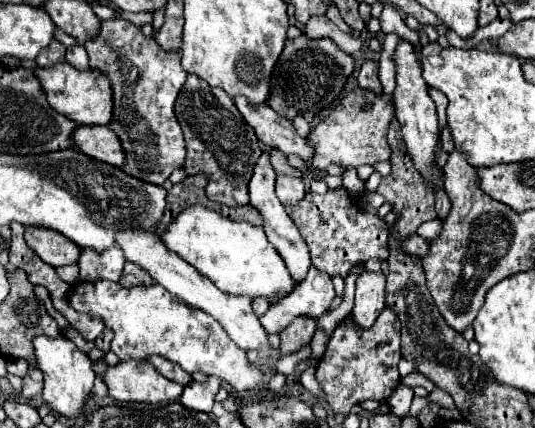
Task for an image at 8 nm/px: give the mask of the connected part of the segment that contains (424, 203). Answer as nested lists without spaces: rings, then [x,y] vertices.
[[[396,117],[390,121],[388,143],[390,143],[390,149],[392,149],[392,155],[390,155],[392,173],[390,173],[388,177],[382,177],[382,181],[380,181],[380,185],[378,185],[378,193],[382,193],[382,195],[386,197],[386,201],[394,205],[394,211],[400,211],[400,221],[394,225],[394,229],[392,229],[392,239],[390,239],[390,243],[396,243],[396,239],[404,239],[404,237],[416,233],[416,229],[418,229],[424,221],[432,221],[432,219],[436,219],[438,215],[436,215],[436,211],[434,211],[434,193],[432,193],[432,187],[430,187],[428,179],[424,179],[422,173],[414,167],[414,161],[412,161],[412,157],[408,155],[406,143],[404,143],[402,133],[400,133],[400,123],[398,123]]]

